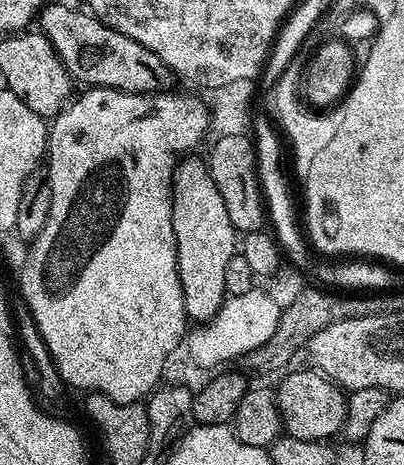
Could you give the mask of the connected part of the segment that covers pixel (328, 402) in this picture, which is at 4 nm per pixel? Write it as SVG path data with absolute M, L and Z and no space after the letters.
M309 369L310 371L294 371L291 370L289 373L291 375L286 375L282 379L282 384L279 387L276 387L276 394L278 396L278 412L280 413L280 417L282 418L282 425L285 431L285 434L291 435L292 437L300 437L300 441L316 441L317 439L323 441L333 440L333 435L337 436L343 425L346 423L346 413L348 410L348 395L343 388L339 387L337 383L333 383L331 379L326 378L325 375L319 373L317 370Z

